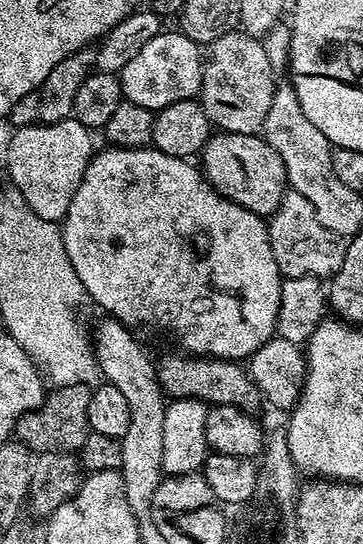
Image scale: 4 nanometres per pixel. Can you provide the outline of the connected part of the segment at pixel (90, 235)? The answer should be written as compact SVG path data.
M107 147L95 154L82 176L81 186L74 192L73 201L69 205L68 214L62 221L64 246L66 255L74 267L74 271L84 284L84 292L92 297L105 309L104 313L111 315L127 327L134 325L153 325L156 329L165 329L180 340L181 350L192 355L203 355L217 359L248 359L257 353L263 345L271 341L276 333L276 320L280 306L280 287L282 274L274 259L274 251L270 247L268 226L265 218L257 213L251 213L246 207L230 197L219 193L208 182L207 177L199 168L196 169L191 160L174 155L163 154L153 147L139 149L121 149Z

